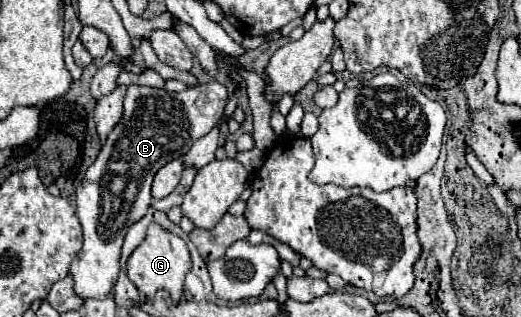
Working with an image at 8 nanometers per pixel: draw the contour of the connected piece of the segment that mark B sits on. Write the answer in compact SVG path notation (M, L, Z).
M218 81L188 87L182 93L142 85L128 87L122 121L110 131L106 145L82 179L82 187L76 189L76 215L84 231L84 245L72 261L70 275L74 277L74 291L82 299L104 299L112 291L120 269L124 235L152 203L152 177L168 161L184 157L196 139L216 127L226 99L226 87Z

